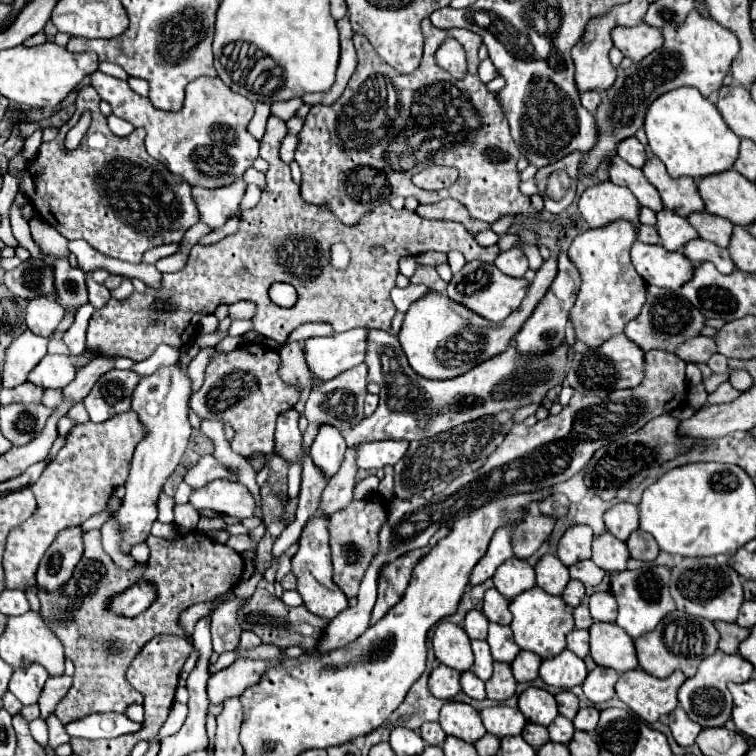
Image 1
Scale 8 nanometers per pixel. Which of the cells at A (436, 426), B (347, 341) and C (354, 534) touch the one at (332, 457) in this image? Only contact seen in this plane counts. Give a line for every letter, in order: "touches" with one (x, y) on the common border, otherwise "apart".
A: touches (343, 438)
B: apart
C: apart

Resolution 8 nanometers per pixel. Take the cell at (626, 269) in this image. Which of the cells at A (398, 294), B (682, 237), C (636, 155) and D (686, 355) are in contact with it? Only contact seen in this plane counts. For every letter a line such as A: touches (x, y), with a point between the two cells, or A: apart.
A: apart
B: apart
C: apart
D: apart

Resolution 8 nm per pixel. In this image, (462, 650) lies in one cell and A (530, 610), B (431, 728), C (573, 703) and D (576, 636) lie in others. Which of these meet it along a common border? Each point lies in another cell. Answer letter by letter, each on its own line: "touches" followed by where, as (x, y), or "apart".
A: apart
B: apart
C: apart
D: apart

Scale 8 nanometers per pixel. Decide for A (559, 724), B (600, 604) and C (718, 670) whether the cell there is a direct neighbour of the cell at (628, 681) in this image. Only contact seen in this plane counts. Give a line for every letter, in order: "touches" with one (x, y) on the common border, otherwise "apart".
A: apart
B: apart
C: touches (677, 692)

